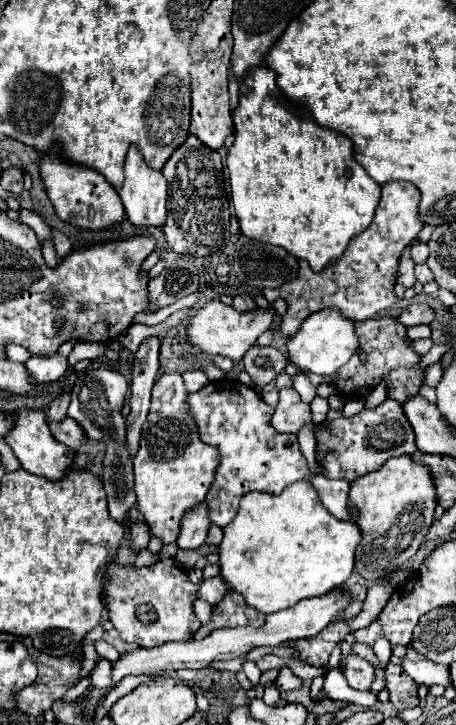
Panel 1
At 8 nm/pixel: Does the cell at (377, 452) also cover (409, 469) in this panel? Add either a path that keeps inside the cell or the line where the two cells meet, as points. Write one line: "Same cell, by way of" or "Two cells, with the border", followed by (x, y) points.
Two cells, with the border (351, 483), (354, 480), (359, 480), (362, 476), (367, 476), (370, 472), (379, 470), (386, 460), (408, 454), (413, 455)

